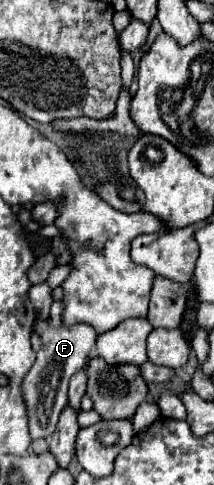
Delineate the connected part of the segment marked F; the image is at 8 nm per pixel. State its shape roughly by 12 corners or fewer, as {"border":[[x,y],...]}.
{"border":[[38,320],[36,362],[22,380],[32,438],[48,438],[68,382],[94,346],[86,324]]}

